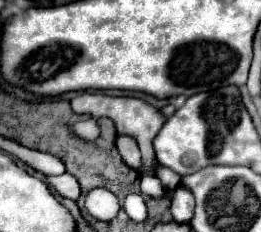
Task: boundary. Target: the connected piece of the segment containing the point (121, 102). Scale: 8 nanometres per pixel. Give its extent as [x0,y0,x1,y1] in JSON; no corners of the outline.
[70,93,166,175]

